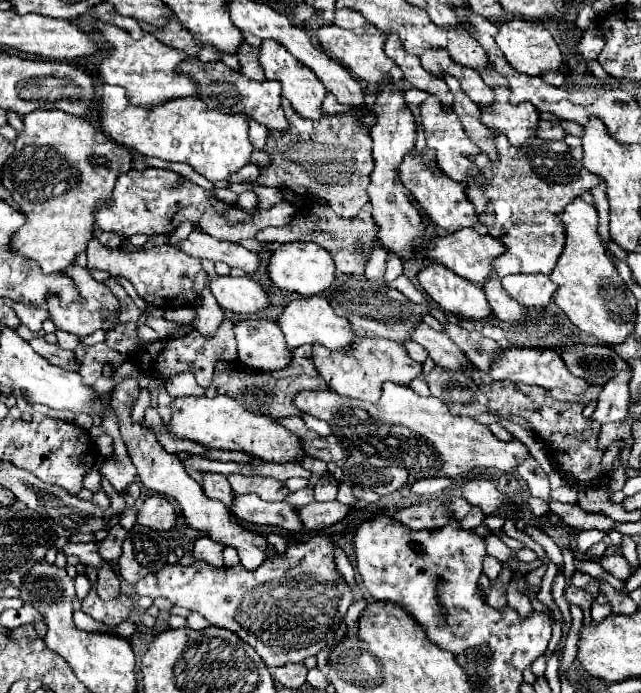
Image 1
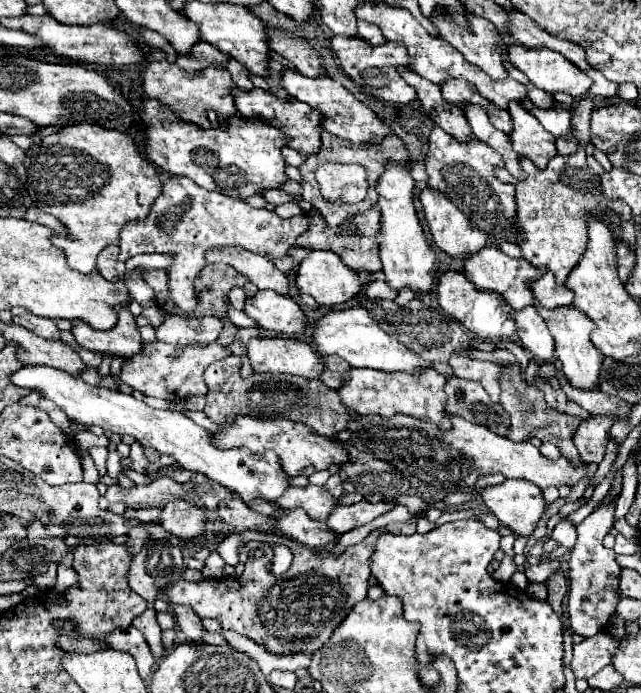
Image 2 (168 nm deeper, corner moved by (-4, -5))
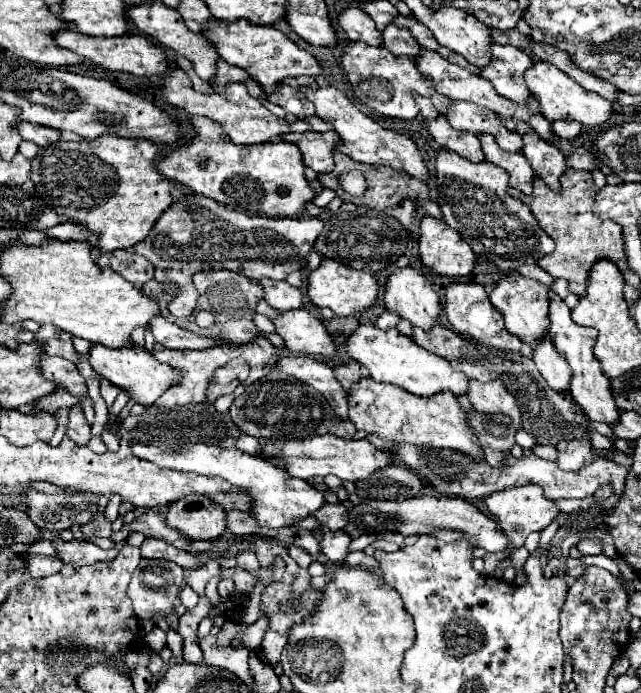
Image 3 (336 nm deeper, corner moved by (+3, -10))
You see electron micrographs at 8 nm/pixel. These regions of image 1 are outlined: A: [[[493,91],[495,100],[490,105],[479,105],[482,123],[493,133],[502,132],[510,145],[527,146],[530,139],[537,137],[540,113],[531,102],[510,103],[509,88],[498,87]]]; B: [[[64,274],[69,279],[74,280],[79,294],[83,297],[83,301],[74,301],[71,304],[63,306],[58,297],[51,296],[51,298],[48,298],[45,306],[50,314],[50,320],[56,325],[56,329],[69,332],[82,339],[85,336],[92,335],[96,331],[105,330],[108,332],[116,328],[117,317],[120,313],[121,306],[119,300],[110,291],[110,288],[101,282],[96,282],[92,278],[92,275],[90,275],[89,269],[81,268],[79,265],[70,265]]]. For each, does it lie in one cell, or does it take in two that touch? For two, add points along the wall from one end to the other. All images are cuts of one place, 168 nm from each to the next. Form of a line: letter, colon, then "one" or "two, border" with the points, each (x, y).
A: one
B: one

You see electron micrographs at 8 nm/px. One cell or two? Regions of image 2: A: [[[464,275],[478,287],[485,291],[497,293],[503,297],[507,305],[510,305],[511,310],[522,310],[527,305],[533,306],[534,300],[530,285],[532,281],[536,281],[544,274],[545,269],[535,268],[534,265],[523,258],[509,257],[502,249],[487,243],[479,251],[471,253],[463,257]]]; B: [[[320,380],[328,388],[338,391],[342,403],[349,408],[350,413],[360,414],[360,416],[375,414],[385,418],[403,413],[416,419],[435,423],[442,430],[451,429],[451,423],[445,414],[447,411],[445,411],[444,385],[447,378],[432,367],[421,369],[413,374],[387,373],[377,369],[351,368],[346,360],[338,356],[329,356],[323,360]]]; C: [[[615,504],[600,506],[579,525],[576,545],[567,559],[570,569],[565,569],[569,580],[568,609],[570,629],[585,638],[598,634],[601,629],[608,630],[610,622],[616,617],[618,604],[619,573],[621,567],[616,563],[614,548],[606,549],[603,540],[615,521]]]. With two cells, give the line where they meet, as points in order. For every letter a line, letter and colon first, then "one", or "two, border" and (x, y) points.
A: one
B: two, border (350, 367), (348, 376), (337, 390)
C: one

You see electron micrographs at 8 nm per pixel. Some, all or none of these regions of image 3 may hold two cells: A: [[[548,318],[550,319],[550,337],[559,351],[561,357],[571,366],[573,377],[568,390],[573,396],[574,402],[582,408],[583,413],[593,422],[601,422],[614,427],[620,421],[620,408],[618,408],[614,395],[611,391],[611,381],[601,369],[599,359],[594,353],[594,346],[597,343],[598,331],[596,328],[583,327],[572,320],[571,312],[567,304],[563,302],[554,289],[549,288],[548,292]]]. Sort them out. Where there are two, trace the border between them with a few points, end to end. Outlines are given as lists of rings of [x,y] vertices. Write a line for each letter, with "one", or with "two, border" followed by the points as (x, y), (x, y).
A: one

